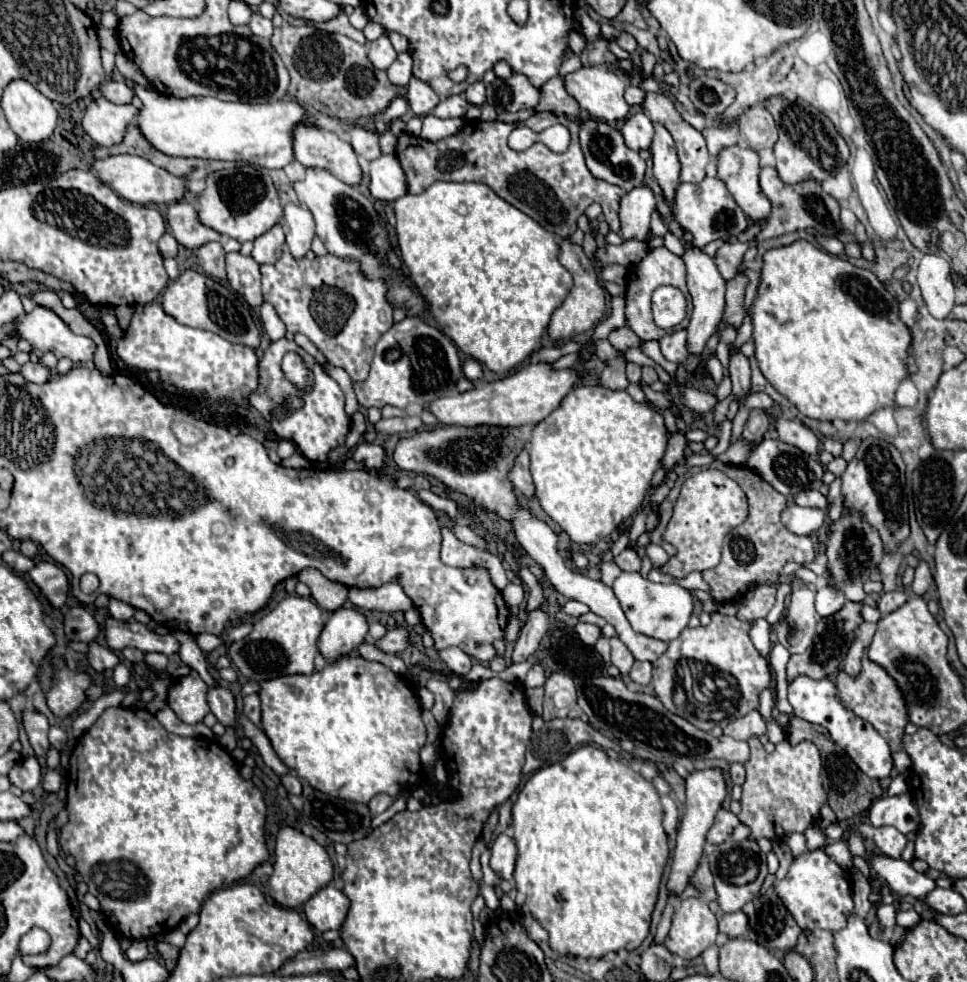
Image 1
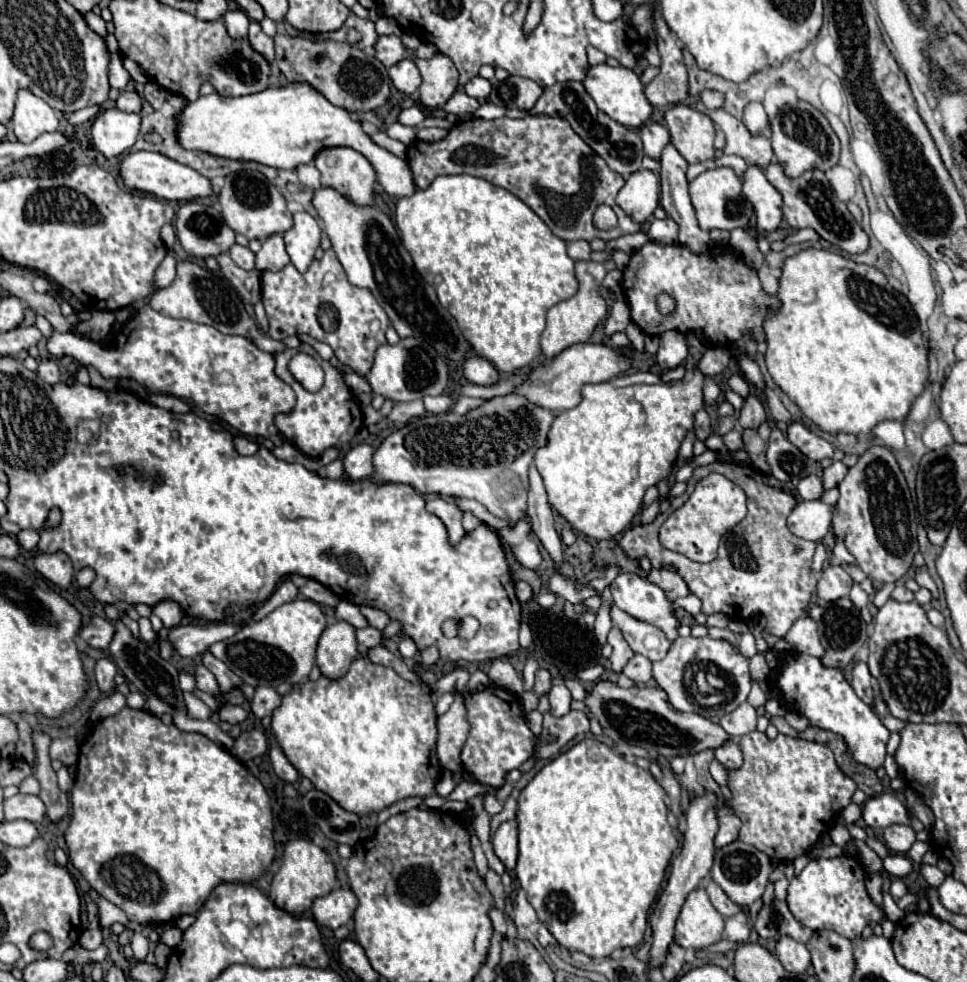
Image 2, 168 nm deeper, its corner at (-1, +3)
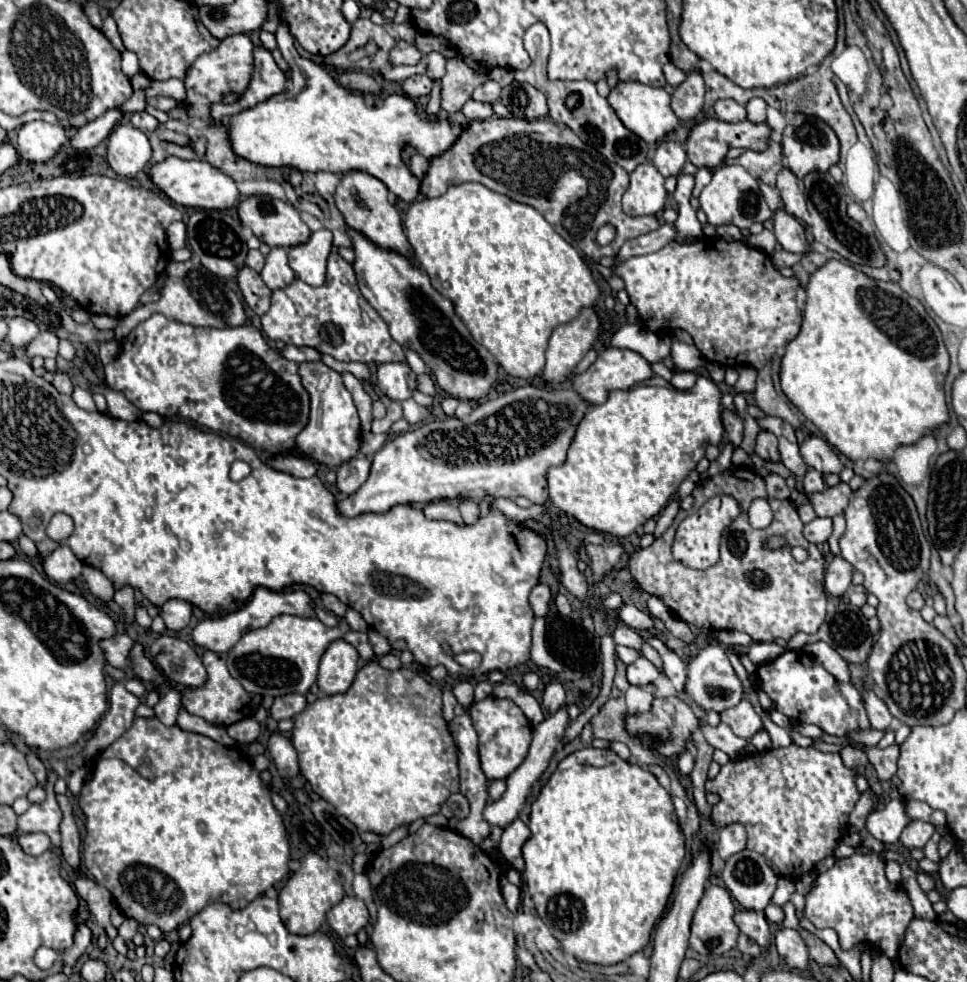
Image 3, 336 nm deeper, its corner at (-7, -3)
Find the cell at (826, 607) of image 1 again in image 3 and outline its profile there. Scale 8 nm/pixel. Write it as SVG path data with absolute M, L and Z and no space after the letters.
M835 556L825 570L825 590L831 596L843 596L851 588L851 572L853 566L841 556Z

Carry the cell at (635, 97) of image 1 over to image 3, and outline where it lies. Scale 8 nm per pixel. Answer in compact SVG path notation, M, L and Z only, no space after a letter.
M691 70L687 72L687 78L679 86L673 88L671 110L683 122L693 120L703 108L703 94L705 94L705 84L703 84L701 74Z

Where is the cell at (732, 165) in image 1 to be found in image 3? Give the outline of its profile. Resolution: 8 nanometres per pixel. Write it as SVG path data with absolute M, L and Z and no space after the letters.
M777 208L773 212L773 234L777 242L789 252L803 254L807 250L807 236L803 224L785 208Z

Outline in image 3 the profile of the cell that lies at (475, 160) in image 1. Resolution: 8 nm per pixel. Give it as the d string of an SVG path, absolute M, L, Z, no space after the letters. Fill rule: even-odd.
M493 116L489 120L471 122L449 150L431 158L429 170L421 180L421 194L437 198L451 184L461 182L479 182L499 194L537 208L563 240L591 260L615 256L629 238L659 228L659 222L651 222L653 218L649 216L633 218L621 210L621 196L629 186L629 174L615 162L599 156L595 148L581 142L571 128L549 118L529 122ZM607 222L617 228L617 238L609 246L597 246L597 228Z

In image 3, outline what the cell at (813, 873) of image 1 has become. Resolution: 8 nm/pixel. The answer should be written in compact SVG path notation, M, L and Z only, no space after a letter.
M857 852L849 858L837 860L831 870L819 874L805 896L805 918L815 928L833 928L843 950L849 950L857 942L875 944L893 960L897 958L907 924L913 918L913 906L905 890L889 884L885 878L885 864L875 852L865 856Z

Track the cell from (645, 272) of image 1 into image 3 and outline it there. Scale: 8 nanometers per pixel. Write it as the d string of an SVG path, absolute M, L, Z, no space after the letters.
M669 242L653 254L633 256L615 274L625 280L631 304L639 310L647 330L659 336L677 328L689 332L709 362L749 364L761 370L765 356L769 362L777 348L797 336L801 326L801 310L795 304L799 282L783 278L765 252L743 242Z

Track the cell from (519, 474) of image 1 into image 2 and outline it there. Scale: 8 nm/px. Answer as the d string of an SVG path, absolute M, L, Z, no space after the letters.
M531 466L531 470L529 470L529 482L531 482L531 490L529 490L529 500L527 500L527 514L531 518L533 532L539 538L543 550L549 554L549 558L557 566L561 566L565 562L561 538L553 526L553 510L547 502L543 480L535 466Z

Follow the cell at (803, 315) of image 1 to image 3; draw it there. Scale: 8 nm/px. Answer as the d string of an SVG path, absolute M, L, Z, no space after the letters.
M829 260L829 262L825 262L825 266L817 268L809 276L809 284L807 284L805 292L807 292L807 302L803 308L803 324L801 324L799 334L785 346L785 354L781 358L779 380L781 380L781 390L785 392L785 396L797 406L797 410L809 422L813 422L823 432L825 440L831 446L835 446L839 452L843 452L851 460L865 460L869 456L873 456L877 460L885 460L885 458L893 456L893 450L897 446L913 444L921 436L933 434L939 424L949 420L949 412L947 412L947 404L945 404L945 392L943 392L943 382L945 382L945 376L949 370L949 354L945 350L945 344L943 344L943 338L941 338L937 324L933 322L933 318L927 314L927 310L923 308L923 304L919 300L905 294L899 284L877 282L877 280L865 276L863 272L855 270L851 264L845 264L841 260Z

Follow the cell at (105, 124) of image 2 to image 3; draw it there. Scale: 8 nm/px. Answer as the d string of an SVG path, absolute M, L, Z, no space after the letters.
M119 124L109 134L107 160L119 176L135 176L145 168L151 158L151 146L139 128L131 124Z

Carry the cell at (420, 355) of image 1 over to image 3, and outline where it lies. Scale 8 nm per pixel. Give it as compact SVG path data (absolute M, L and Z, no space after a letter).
M387 362L377 368L377 386L387 398L403 402L417 390L417 374L407 362Z

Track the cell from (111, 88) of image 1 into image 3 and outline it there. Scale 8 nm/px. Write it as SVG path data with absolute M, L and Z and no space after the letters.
M143 110L143 112L133 112L133 114L131 114L131 124L133 124L135 128L143 130L143 132L153 132L153 130L159 126L159 122L157 122L151 114L147 114L145 110Z

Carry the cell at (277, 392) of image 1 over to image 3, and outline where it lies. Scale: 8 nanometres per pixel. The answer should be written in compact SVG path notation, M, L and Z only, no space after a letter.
M303 362L299 364L301 384L311 398L311 412L307 426L297 436L297 448L315 462L329 468L337 468L343 462L357 456L361 446L361 422L351 394L341 382L341 374L323 362Z

